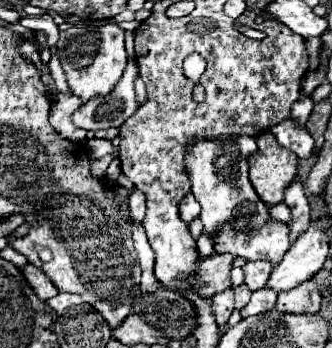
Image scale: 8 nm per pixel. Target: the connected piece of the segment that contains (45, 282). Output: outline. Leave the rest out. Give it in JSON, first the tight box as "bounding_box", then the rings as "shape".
{"bounding_box":[22,263,58,301],"shape":[[[28,263],[28,265],[22,267],[22,275],[26,277],[26,281],[30,281],[34,293],[42,301],[46,301],[46,299],[50,299],[50,297],[54,297],[58,293],[58,289],[54,287],[54,283],[46,277],[46,273],[42,273],[42,269],[38,269],[38,267],[34,267],[34,265]]]}

